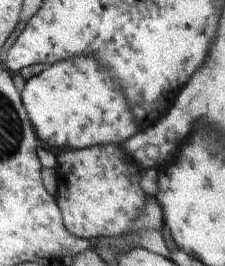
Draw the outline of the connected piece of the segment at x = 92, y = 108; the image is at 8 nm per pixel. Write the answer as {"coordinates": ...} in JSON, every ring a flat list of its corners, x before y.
{"coordinates":[[74,56,50,66,25,82,21,97,38,137,54,152,98,144,118,145,138,131,119,85,91,56]]}

